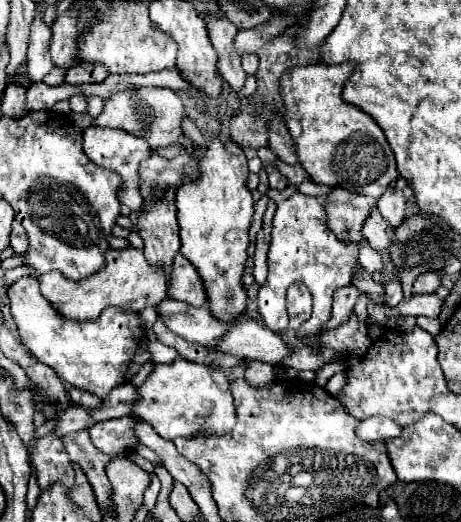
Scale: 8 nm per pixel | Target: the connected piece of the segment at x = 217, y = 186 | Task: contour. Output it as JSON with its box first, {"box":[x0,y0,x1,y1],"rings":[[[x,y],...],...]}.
{"box":[176,138,254,322],"rings":[[[214,138],[200,160],[200,172],[200,180],[186,180],[176,194],[182,240],[180,254],[198,270],[214,318],[222,322],[238,322],[244,316],[248,298],[242,286],[242,274],[248,260],[248,228],[254,214],[254,198],[246,188],[246,156],[238,144],[224,144],[220,138]]]}

